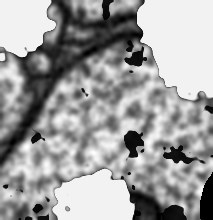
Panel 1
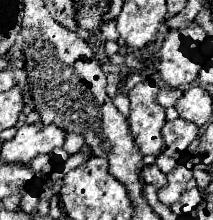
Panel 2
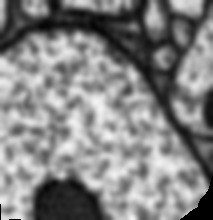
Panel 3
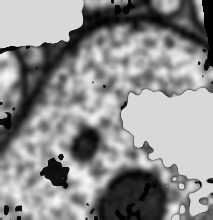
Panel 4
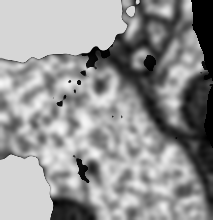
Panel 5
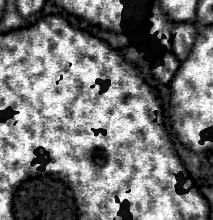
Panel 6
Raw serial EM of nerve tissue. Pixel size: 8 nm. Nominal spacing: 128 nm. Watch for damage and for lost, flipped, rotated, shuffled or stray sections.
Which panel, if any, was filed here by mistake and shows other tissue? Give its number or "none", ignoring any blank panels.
2

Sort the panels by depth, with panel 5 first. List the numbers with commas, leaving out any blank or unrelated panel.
5, 1, 3, 4, 6

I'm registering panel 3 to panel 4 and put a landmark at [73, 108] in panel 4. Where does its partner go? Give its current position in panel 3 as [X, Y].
[123, 112]

